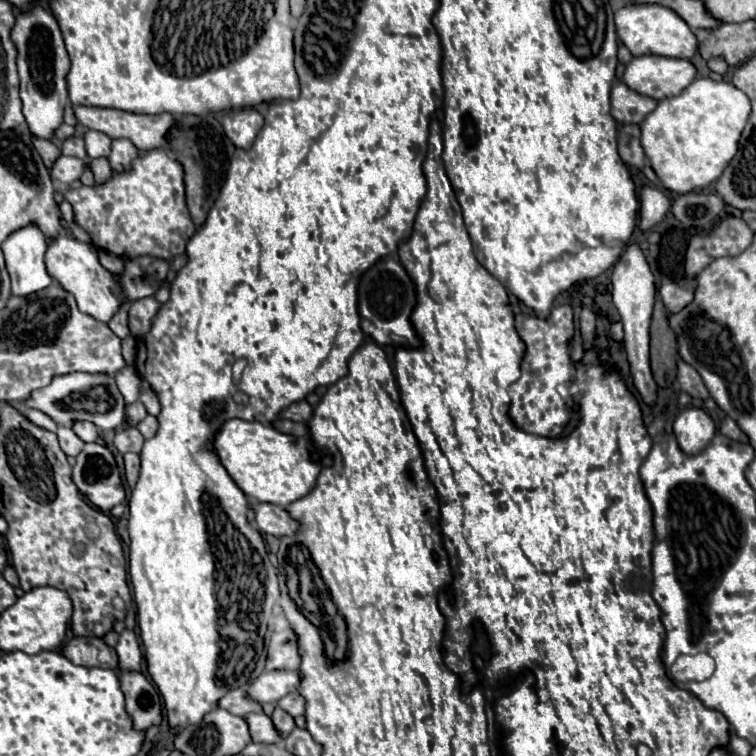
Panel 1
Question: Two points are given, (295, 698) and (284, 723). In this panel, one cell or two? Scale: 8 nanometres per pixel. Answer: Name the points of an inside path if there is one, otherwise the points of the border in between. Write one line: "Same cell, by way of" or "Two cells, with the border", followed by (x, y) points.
Two cells, with the border (274, 707), (281, 708), (282, 710), (284, 710), (284, 712), (290, 714), (292, 718), (295, 718)

